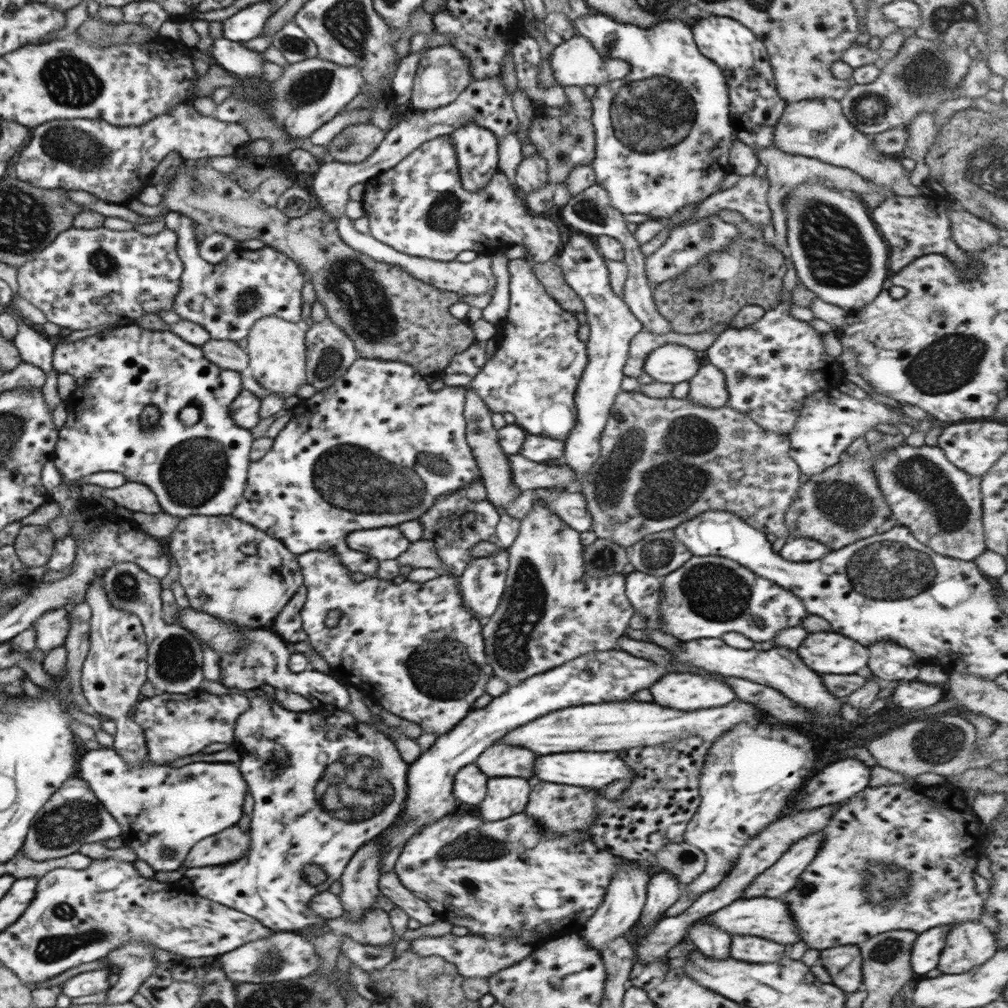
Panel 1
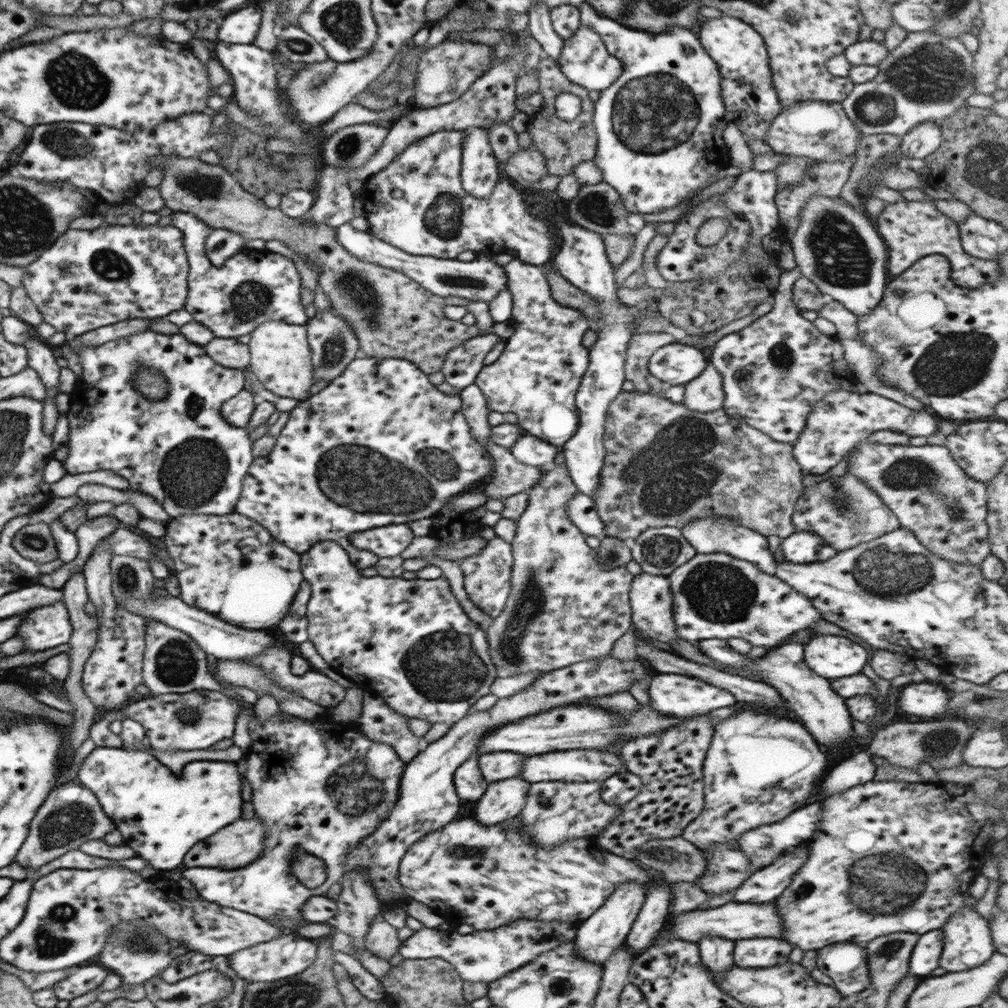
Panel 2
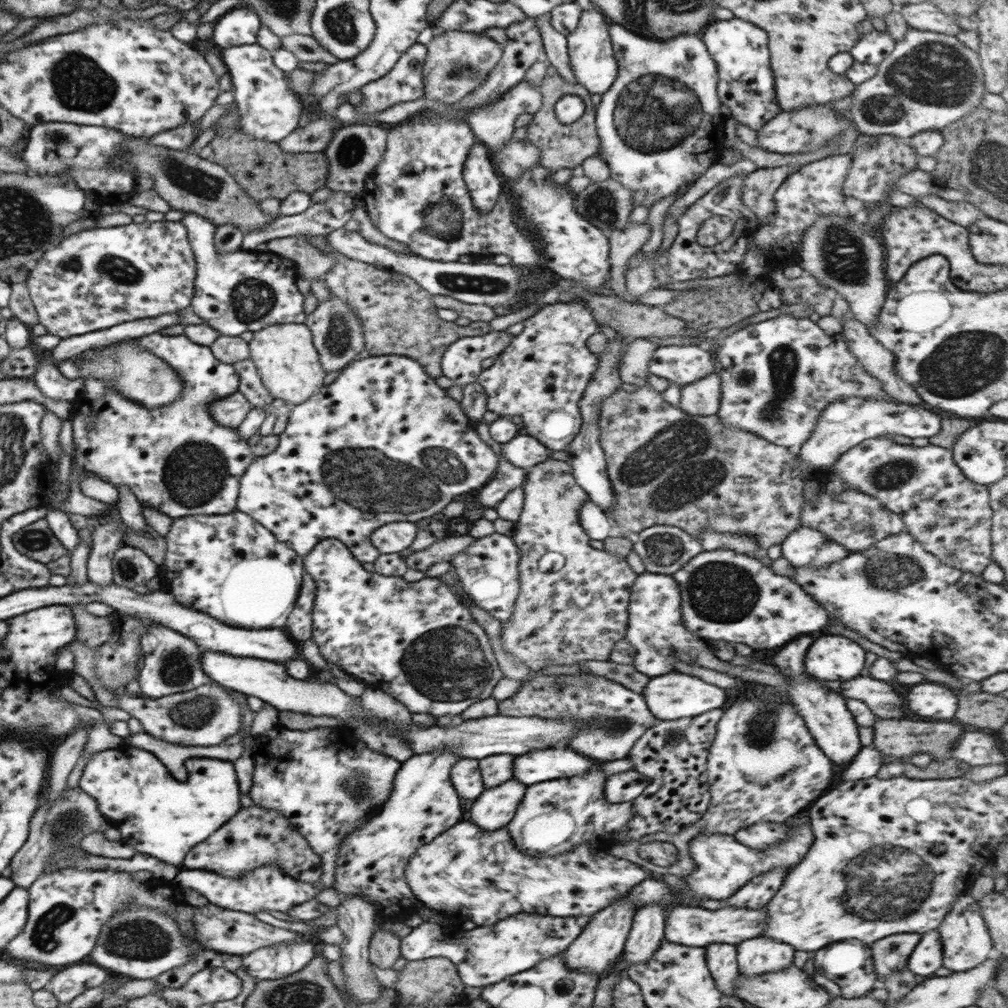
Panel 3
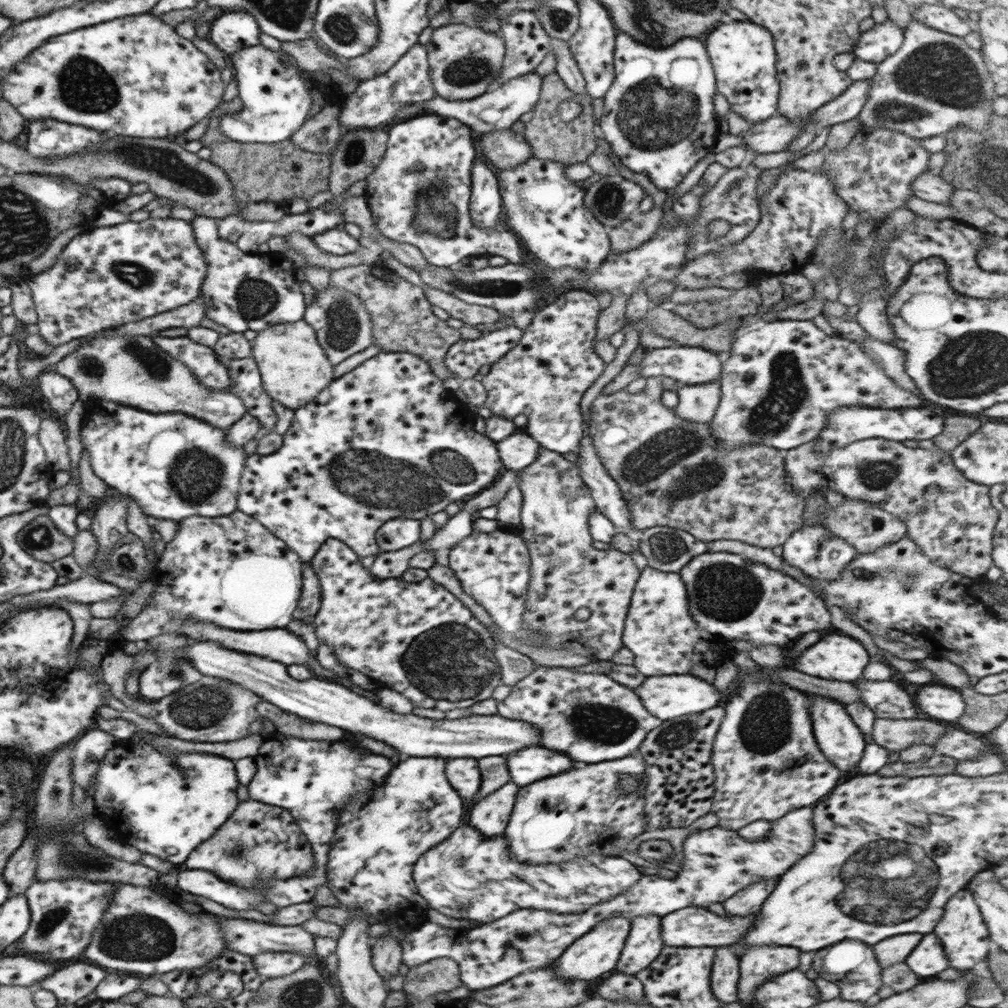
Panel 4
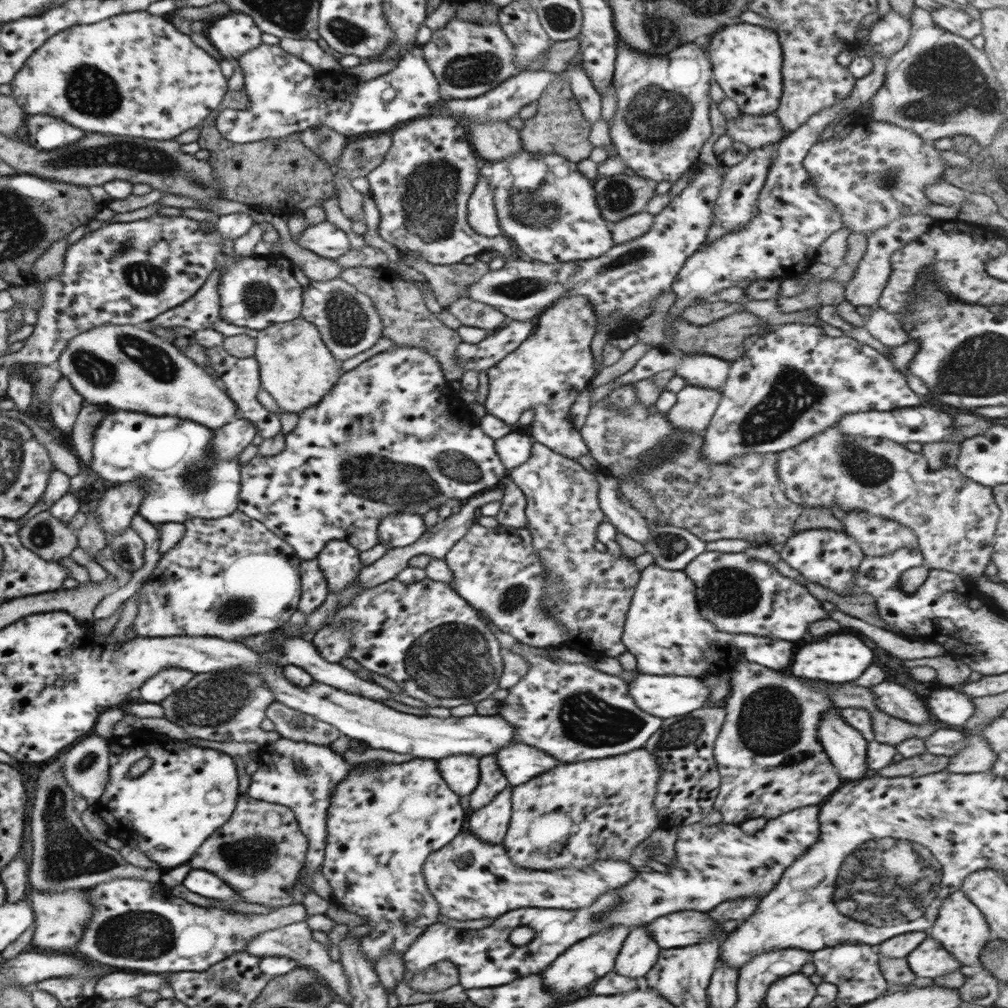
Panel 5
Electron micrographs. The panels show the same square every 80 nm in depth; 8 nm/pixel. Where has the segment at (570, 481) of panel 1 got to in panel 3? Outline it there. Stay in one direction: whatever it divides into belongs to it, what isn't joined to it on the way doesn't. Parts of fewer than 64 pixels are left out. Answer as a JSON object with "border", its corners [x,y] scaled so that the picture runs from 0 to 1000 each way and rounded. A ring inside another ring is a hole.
{"border":[[[478,419],[470,427],[479,438],[489,444],[495,455],[492,470],[469,492],[468,503],[490,504],[508,489],[508,486],[519,482],[524,466],[508,461],[499,451],[499,442],[488,436],[485,422]]]}

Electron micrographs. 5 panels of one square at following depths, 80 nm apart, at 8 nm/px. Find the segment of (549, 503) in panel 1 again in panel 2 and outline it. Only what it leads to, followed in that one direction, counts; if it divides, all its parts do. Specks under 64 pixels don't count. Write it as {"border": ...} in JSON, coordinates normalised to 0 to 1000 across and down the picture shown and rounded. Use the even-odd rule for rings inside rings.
{"border":[[[575,487],[572,489],[563,498],[563,506],[562,506],[563,514],[579,531],[598,535],[600,533],[598,523],[600,520],[598,520],[598,516],[595,516],[593,509],[591,509],[591,501],[589,501],[588,494],[577,490]]]}

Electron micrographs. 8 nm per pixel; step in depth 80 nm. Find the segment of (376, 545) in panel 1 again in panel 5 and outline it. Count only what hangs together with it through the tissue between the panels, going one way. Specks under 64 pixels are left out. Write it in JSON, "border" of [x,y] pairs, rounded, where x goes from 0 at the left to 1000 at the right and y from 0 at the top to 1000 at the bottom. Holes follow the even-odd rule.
{"border":[[[395,509],[383,512],[374,524],[375,536],[383,544],[399,544],[413,538],[424,527],[420,512]]]}

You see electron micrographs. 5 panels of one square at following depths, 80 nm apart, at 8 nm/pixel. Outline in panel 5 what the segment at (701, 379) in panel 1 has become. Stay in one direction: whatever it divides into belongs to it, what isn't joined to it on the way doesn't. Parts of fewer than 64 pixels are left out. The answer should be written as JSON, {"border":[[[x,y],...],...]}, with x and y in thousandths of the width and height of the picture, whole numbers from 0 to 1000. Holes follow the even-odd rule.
{"border":[[[681,382],[668,394],[667,405],[661,411],[663,419],[677,429],[696,433],[714,402],[716,391],[712,387]]]}

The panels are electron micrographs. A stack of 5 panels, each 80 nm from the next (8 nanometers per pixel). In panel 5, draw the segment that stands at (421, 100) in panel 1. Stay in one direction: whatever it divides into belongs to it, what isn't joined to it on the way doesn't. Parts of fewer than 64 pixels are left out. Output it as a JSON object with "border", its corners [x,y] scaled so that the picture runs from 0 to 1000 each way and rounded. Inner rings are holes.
{"border":[[[447,14],[442,27],[430,32],[428,39],[420,46],[422,61],[426,63],[436,83],[438,97],[465,98],[478,95],[481,91],[492,87],[497,81],[516,73],[516,70],[538,70],[545,59],[547,46],[540,50],[541,54],[531,58],[523,65],[511,65],[510,47],[494,24],[478,26],[468,22],[460,22]]]}

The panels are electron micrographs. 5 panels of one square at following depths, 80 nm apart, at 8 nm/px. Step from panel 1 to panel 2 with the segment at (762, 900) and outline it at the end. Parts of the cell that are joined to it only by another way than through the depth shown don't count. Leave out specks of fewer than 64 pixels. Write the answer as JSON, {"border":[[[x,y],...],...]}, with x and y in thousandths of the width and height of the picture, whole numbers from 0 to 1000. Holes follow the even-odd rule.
{"border":[[[725,895],[704,903],[688,903],[672,909],[665,908],[668,915],[667,931],[690,936],[699,929],[713,929],[722,933],[741,931],[776,931],[776,913],[772,917],[770,897],[734,897]]]}

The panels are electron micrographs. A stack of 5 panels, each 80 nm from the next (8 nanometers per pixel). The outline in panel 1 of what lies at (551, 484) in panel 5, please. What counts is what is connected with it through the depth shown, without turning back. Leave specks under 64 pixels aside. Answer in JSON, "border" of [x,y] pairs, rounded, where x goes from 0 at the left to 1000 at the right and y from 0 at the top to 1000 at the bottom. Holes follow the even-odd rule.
{"border":[[[530,496],[528,508],[516,517],[516,526],[512,536],[503,547],[505,548],[505,564],[501,573],[501,586],[496,594],[494,603],[488,611],[485,611],[484,617],[479,620],[479,633],[481,636],[482,657],[488,662],[489,671],[494,671],[501,675],[506,681],[513,680],[516,676],[526,673],[545,665],[554,660],[562,659],[563,655],[569,655],[572,651],[580,650],[585,647],[603,647],[612,641],[612,633],[619,630],[619,625],[624,621],[624,615],[630,606],[621,591],[621,569],[613,568],[597,573],[588,573],[580,571],[580,557],[578,556],[578,546],[580,543],[575,539],[575,529],[565,521],[562,520],[552,509],[548,509],[540,497]]]}

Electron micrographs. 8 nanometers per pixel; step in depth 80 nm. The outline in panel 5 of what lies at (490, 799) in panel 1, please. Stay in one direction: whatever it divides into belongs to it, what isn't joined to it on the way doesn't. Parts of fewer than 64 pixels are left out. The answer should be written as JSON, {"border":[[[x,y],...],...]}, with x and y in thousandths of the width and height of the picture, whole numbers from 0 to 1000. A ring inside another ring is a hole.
{"border":[[[505,778],[481,801],[471,804],[464,813],[462,822],[482,837],[499,837],[507,813],[508,785],[509,781]]]}

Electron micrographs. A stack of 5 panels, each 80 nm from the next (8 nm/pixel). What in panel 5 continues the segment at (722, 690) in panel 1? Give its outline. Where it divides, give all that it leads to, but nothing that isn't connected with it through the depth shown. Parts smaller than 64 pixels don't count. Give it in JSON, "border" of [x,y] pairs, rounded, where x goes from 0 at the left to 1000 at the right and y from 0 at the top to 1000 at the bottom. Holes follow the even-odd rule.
{"border":[[[635,669],[629,677],[623,678],[625,690],[631,694],[631,698],[647,710],[656,713],[664,713],[669,710],[677,710],[698,702],[704,692],[704,685],[698,681],[696,675],[685,673],[685,671],[653,671],[645,669]]]}

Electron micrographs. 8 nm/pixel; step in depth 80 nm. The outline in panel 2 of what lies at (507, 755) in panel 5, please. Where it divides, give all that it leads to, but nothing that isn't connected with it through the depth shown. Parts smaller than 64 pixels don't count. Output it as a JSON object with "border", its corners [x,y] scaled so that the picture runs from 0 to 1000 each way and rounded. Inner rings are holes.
{"border":[[[575,743],[575,744],[556,744],[552,746],[543,746],[542,748],[532,748],[523,750],[519,754],[518,771],[526,778],[534,776],[599,776],[602,772],[620,764],[619,756],[611,747],[603,745],[594,745],[593,743]]]}

